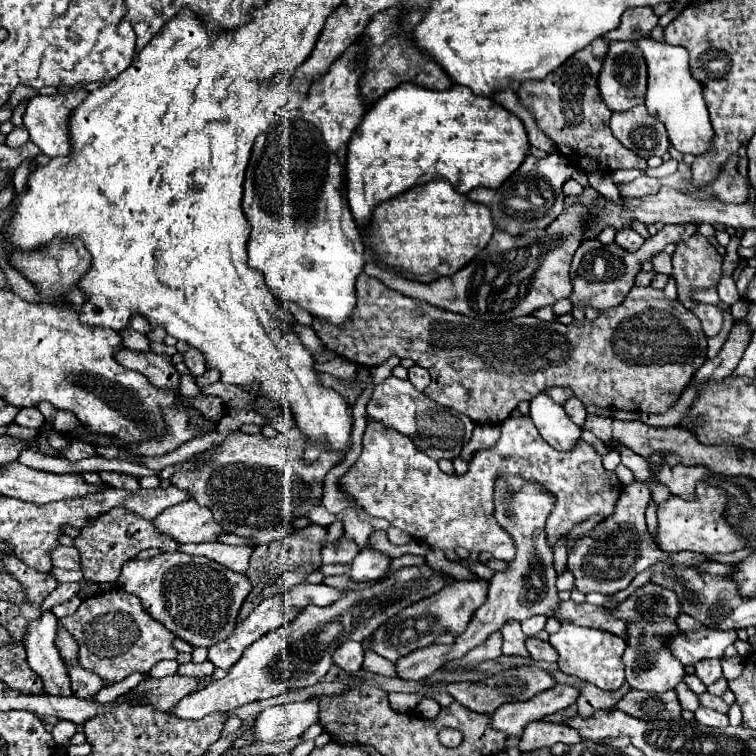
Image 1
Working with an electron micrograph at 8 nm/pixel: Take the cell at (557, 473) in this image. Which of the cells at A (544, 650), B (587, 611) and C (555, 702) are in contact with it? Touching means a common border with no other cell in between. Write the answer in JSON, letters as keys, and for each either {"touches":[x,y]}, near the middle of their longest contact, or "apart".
{"A":"apart","B":"apart","C":"apart"}

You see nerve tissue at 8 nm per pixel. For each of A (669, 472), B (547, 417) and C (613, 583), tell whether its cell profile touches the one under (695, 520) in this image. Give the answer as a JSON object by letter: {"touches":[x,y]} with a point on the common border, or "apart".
{"A":{"touches":[687,499]},"B":"apart","C":{"touches":[658,546]}}

